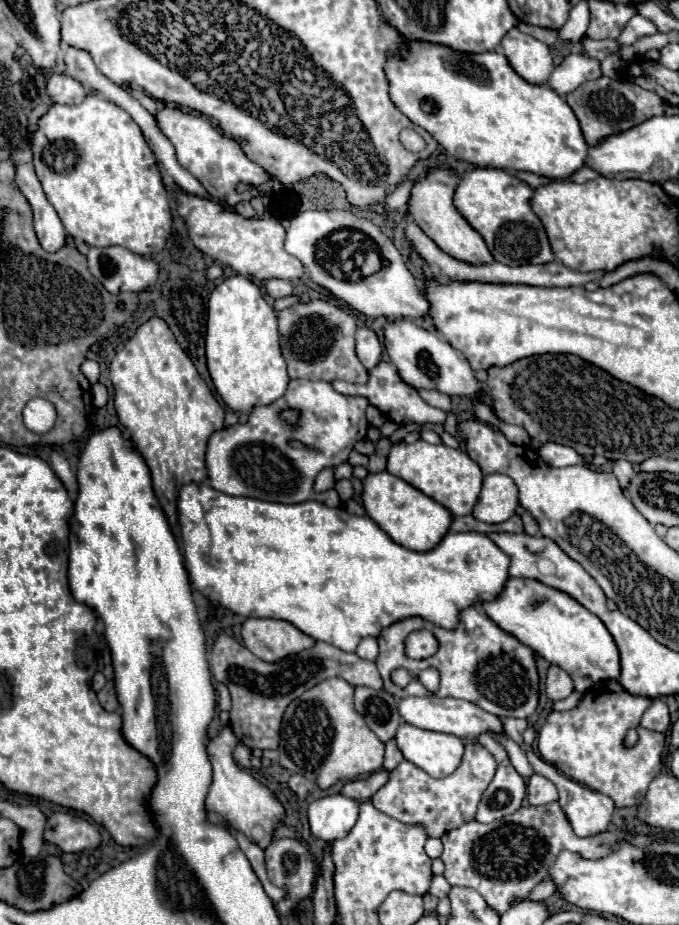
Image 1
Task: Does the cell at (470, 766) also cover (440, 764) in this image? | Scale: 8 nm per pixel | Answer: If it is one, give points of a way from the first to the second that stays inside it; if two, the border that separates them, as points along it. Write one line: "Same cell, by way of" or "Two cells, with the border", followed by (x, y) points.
Two cells, with the border (405, 759), (419, 766), (430, 776), (443, 778), (452, 774), (460, 765), (462, 756), (465, 754), (465, 742)

